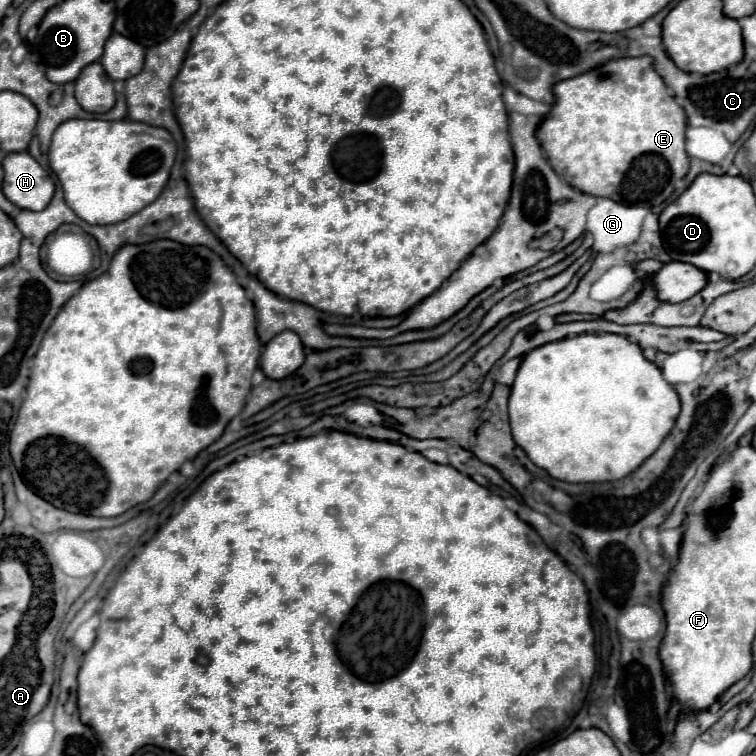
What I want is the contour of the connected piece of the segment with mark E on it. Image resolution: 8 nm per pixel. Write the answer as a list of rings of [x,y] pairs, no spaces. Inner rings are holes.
[[[642,56],[606,62],[600,70],[590,70],[588,74],[554,84],[554,96],[556,102],[536,136],[548,154],[550,166],[576,190],[626,206],[642,204],[652,208],[662,204],[674,192],[676,182],[686,176],[690,158],[684,150],[684,110],[676,106],[662,78],[652,70],[652,58]]]

